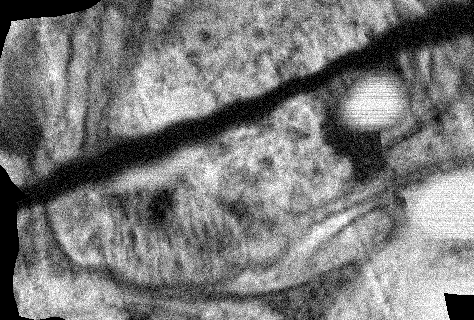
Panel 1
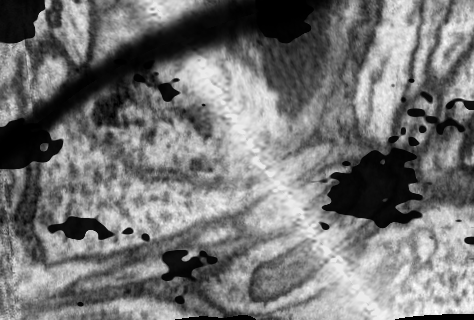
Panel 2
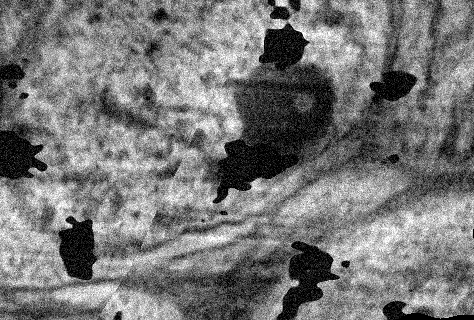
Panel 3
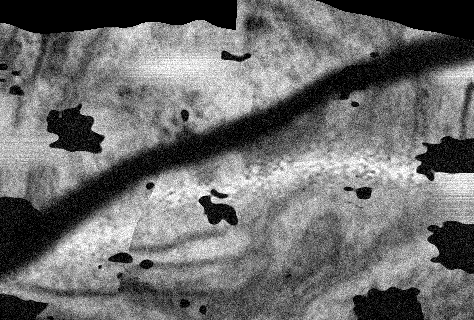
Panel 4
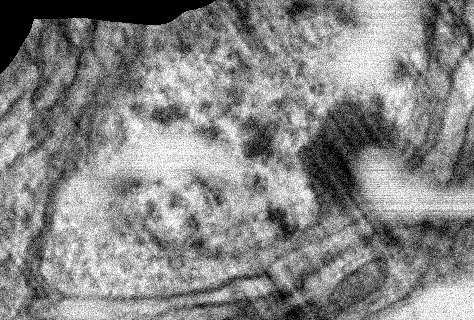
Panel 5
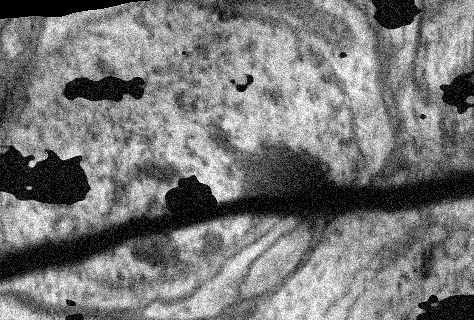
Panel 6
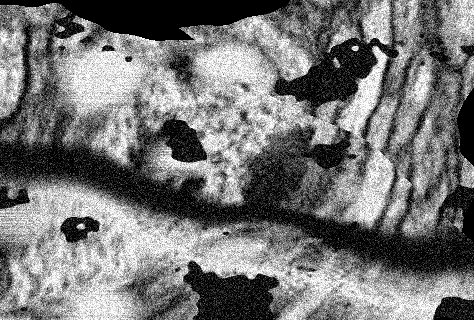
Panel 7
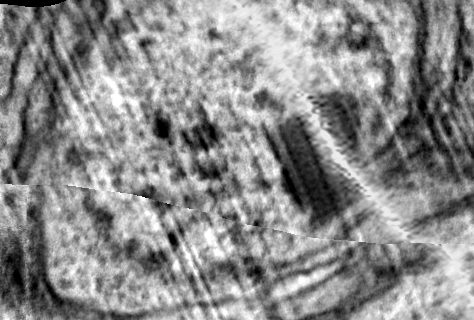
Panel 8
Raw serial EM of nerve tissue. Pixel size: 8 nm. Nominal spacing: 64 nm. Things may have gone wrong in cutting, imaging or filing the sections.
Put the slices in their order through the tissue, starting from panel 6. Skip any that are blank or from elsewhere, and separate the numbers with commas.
6, 1, 8, 3, 4, 5, 2, 7

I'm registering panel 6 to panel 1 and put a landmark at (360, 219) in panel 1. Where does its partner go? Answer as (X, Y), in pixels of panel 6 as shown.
(270, 249)

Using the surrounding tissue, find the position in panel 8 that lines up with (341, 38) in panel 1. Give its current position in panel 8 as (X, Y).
(280, 18)

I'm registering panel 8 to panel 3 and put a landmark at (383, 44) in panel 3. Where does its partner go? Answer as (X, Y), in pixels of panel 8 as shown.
(406, 67)

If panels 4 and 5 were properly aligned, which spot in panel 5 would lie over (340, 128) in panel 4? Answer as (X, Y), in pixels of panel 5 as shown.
(411, 165)

